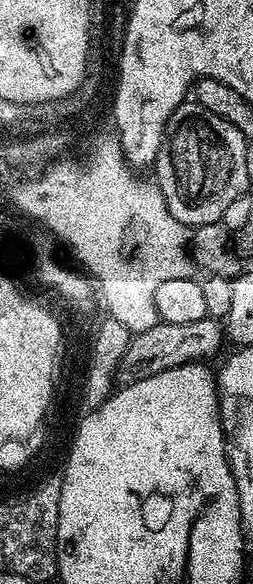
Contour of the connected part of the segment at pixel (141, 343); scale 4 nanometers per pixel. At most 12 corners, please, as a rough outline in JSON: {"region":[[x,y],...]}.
{"region":[[208,317],[138,331],[117,366],[124,385],[209,361],[223,327]]}

